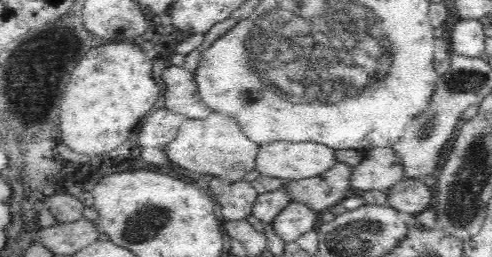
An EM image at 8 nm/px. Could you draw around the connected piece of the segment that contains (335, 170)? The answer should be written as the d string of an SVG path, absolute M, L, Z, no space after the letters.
M336 163L322 175L304 180L285 181L283 186L290 191L290 199L302 203L316 213L326 212L352 192L350 177L352 166Z

